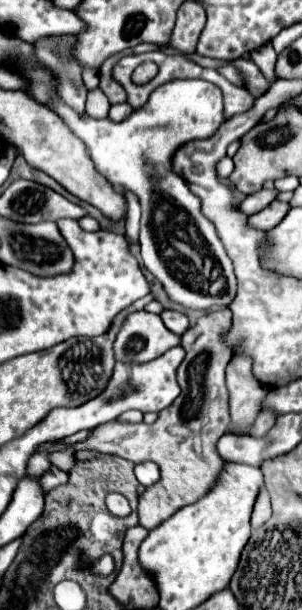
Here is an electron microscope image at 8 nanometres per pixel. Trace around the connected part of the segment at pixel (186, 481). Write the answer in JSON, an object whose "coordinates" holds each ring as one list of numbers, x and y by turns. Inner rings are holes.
{"coordinates":[[223,308,205,314,203,318,197,320,193,328,189,328,181,336,181,346,187,352,177,372,181,394,175,398,171,406,159,412,159,418,151,426,143,422,121,424,115,420,101,424,95,428,89,440,73,444,73,450,53,454,51,464,69,472,73,466,73,452,81,452,81,450,115,454,131,462,145,462,145,460,155,462,161,470,161,478,139,496,139,506,137,506,139,526,147,530,157,528,179,508,193,504,201,496,205,496,225,462,223,458,219,458,219,454,215,454,215,444,231,424,229,392,225,386,225,366,231,360,231,350,223,342,223,334,227,332,227,326,231,326,231,310],[213,386,217,388,215,396,211,394]]}

